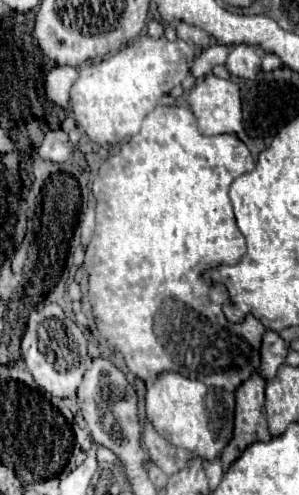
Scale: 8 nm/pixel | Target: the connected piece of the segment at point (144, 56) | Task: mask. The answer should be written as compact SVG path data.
M144 35L102 61L82 65L80 77L70 93L76 121L96 145L114 145L124 137L136 135L144 117L158 105L160 97L190 75L194 59L194 47L186 41L168 41L166 37L152 39Z

